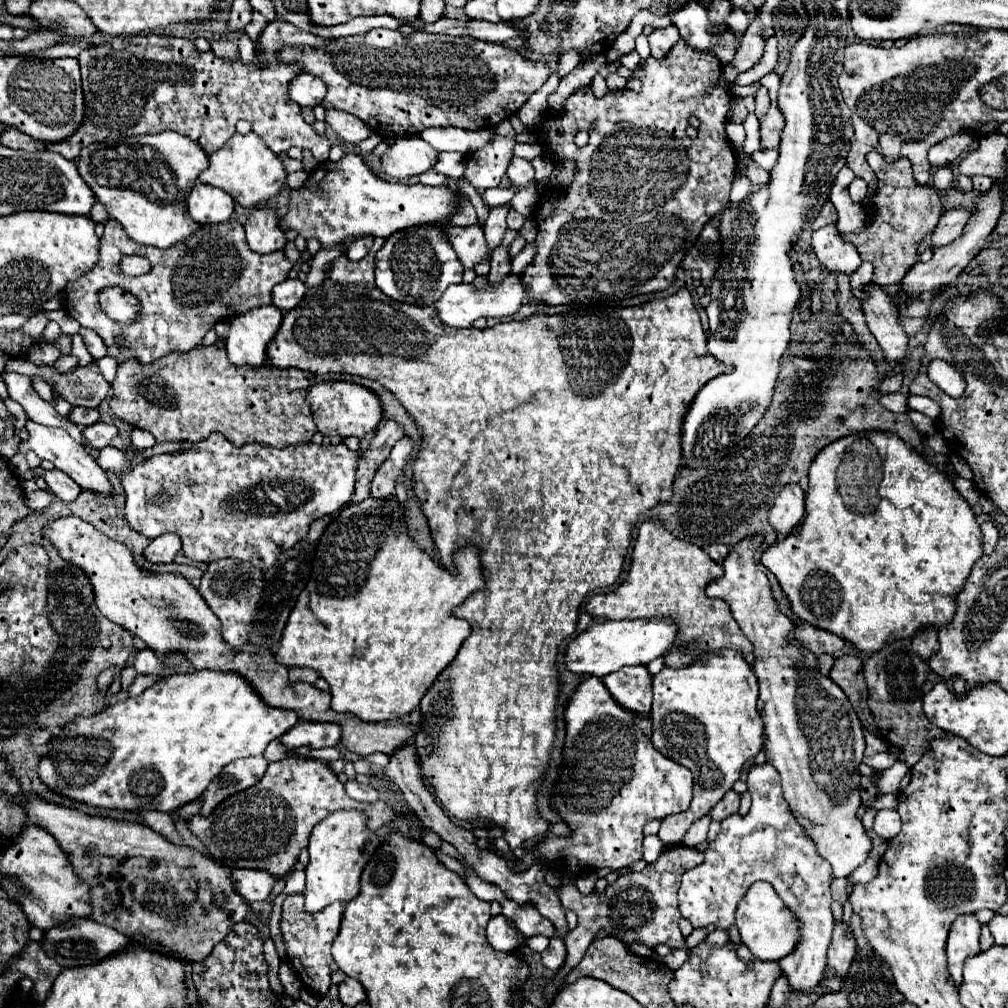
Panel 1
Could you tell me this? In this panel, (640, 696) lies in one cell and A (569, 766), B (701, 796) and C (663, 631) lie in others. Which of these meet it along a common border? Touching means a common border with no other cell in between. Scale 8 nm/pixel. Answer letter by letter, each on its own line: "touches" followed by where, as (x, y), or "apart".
A: touches (619, 703)
B: touches (652, 696)
C: touches (624, 666)

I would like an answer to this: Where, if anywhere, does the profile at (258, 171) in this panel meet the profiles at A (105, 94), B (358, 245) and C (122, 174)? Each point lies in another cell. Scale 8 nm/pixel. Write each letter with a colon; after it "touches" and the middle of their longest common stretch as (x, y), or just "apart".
A: touches (265, 143)
B: apart
C: touches (204, 168)

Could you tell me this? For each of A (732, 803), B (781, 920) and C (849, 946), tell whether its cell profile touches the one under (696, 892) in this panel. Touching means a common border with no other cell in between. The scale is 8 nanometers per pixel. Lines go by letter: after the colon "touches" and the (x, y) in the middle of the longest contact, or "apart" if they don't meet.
A: touches (728, 816)
B: touches (783, 902)
C: touches (829, 943)

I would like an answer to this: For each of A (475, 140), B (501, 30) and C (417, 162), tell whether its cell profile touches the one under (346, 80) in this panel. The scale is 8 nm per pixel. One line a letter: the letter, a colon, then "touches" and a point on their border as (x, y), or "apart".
A: touches (456, 127)
B: touches (461, 36)
C: touches (406, 135)

